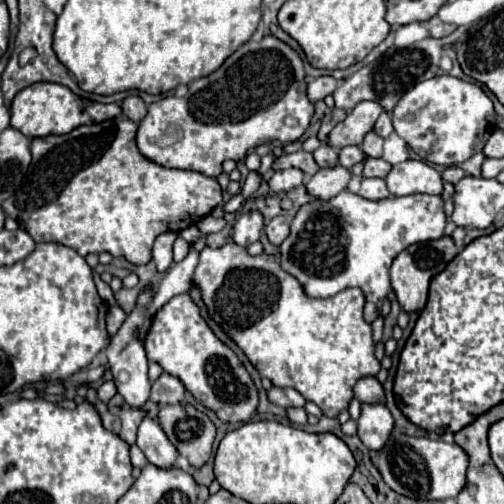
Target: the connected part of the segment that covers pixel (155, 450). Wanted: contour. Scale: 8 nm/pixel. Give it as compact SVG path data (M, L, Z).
M145 417L139 425L137 447L145 453L147 461L157 467L173 467L175 465L177 449L167 439L161 425L151 417Z

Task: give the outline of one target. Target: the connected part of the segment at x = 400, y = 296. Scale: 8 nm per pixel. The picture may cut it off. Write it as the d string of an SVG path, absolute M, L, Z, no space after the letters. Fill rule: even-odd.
M441 237L441 239L435 239L435 241L409 245L407 249L403 249L395 257L395 261L391 265L391 285L393 285L393 291L395 291L397 301L403 307L403 311L421 311L425 307L429 281L437 273L441 273L455 255L457 255L457 247L455 247L453 239L451 237Z

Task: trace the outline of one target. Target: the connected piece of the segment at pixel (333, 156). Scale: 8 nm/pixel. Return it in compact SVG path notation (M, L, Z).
M323 143L319 149L315 149L313 157L315 157L319 167L333 167L333 165L337 165L337 151L333 147L329 147L327 143Z

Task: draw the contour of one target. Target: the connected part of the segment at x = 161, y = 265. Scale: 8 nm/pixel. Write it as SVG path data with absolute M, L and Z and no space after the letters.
M161 233L161 237L155 239L153 245L153 261L157 265L157 271L167 271L173 265L173 241L179 237L179 233Z

